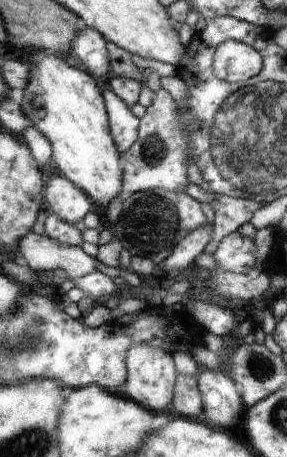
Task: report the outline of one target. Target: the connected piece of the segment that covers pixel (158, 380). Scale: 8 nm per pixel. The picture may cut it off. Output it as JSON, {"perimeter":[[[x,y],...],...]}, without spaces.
{"perimeter":[[[145,343],[133,345],[133,348],[127,353],[127,369],[129,376],[126,384],[123,385],[125,397],[156,414],[161,414],[161,411],[165,411],[165,407],[174,401],[175,381],[178,377],[171,353],[159,347],[145,345]]]}

